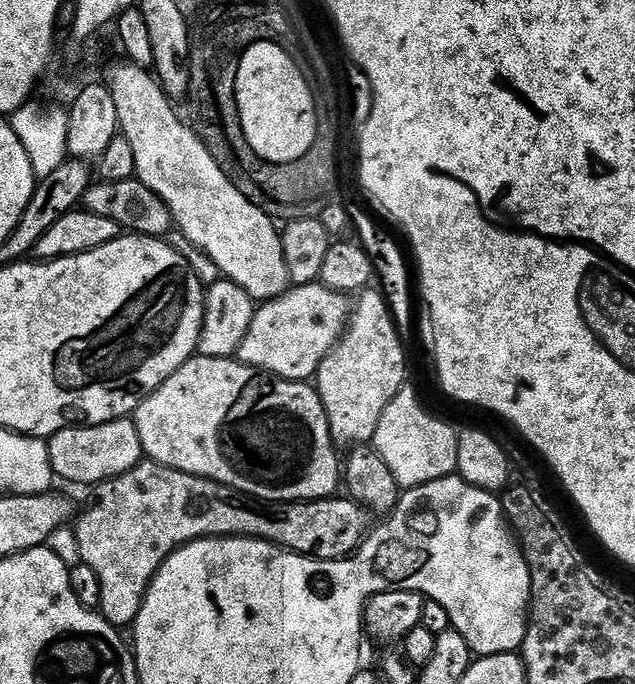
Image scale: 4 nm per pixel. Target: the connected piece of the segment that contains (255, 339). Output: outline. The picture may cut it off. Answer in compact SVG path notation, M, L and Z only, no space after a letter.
M323 282L289 287L283 296L275 300L263 301L256 309L256 317L242 342L238 359L255 368L265 368L276 376L287 380L311 381L322 366L322 362L340 343L350 323L349 297L342 292L330 289Z

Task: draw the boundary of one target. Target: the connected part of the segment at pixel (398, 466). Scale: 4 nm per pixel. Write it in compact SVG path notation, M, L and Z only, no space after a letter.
M412 386L404 387L384 411L378 422L374 447L395 473L396 480L404 490L451 476L460 467L460 438L457 429L431 416Z

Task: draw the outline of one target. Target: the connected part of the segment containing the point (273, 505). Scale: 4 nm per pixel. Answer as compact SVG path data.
M141 462L126 474L106 480L95 489L96 501L76 528L76 540L80 543L83 563L99 575L102 595L99 607L117 626L135 625L138 614L148 596L148 587L160 572L161 566L185 544L203 540L209 536L255 536L258 540L271 540L306 556L317 556L319 560L347 560L369 539L368 512L359 499L340 500L260 500L247 496L217 480L188 474L182 470L167 468L164 464Z

